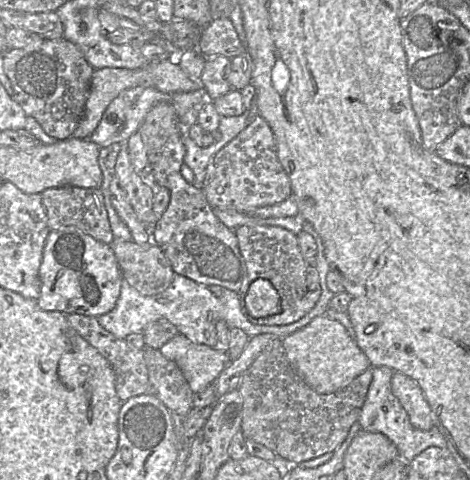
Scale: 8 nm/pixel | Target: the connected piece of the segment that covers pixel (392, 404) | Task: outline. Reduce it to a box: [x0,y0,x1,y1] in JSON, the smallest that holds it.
[358,366,447,463]

